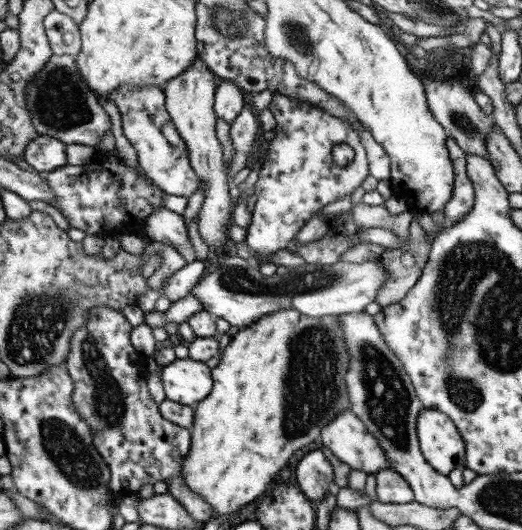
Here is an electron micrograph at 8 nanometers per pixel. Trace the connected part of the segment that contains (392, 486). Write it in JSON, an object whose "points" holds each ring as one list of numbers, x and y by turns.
{"points":[[393,467,376,474,377,499,383,503,411,503,414,490,407,478]]}

